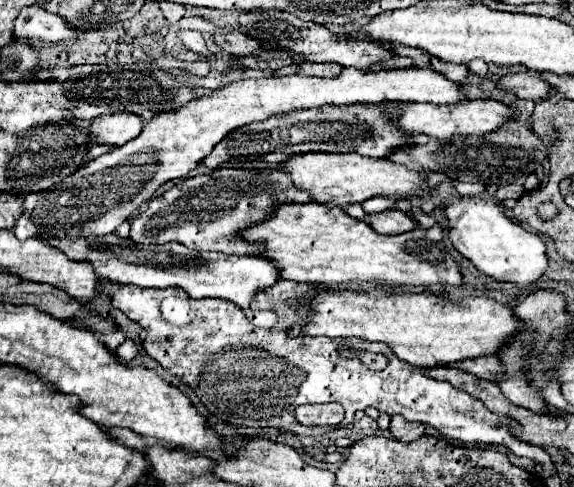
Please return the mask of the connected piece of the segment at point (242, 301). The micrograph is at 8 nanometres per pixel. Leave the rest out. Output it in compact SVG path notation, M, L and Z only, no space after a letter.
M102 235L92 239L58 239L48 241L48 245L62 249L70 259L86 259L94 265L98 277L106 277L116 283L132 283L138 287L182 287L190 297L216 297L236 303L242 309L248 309L250 301L256 293L272 287L278 283L280 269L266 257L236 257L224 253L198 253L180 243L166 243L166 245L140 245L132 239L120 239L118 235Z

